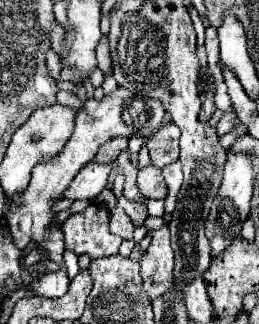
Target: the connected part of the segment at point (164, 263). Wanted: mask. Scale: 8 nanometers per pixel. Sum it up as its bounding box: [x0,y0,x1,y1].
[139,225,173,299]

